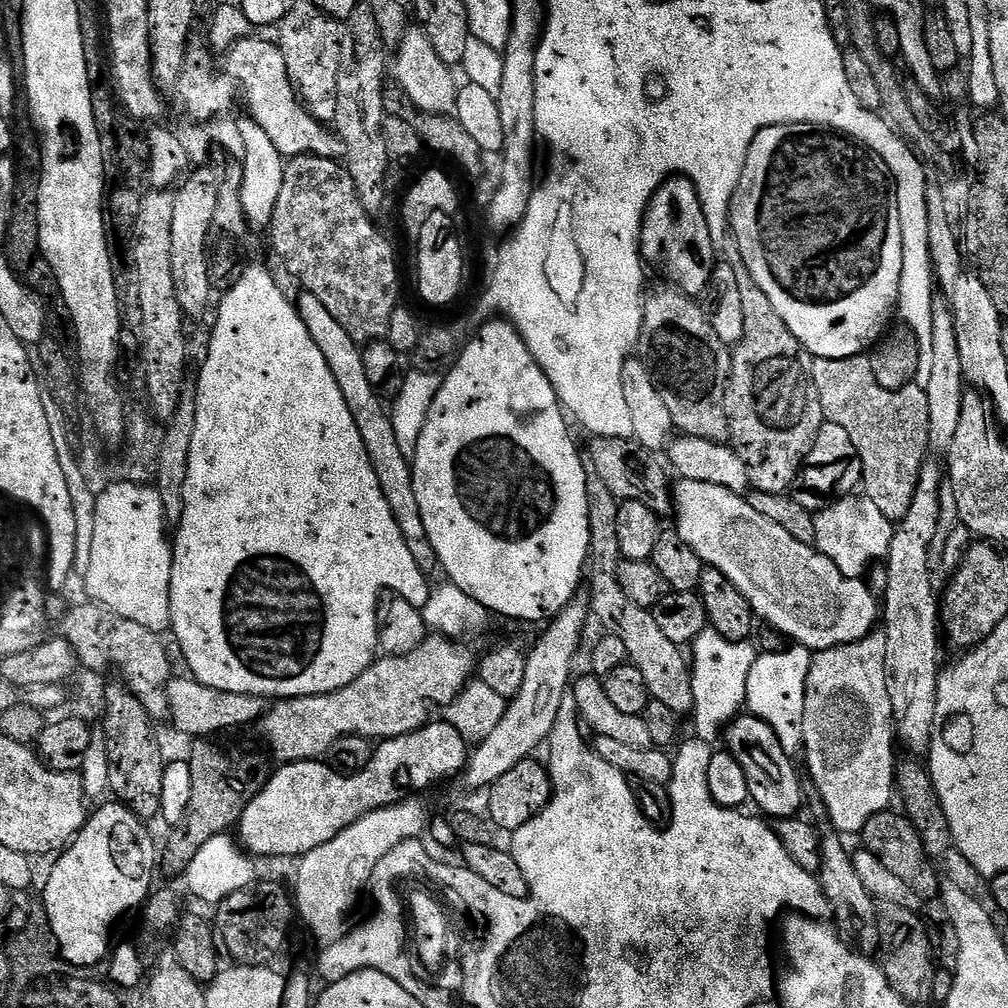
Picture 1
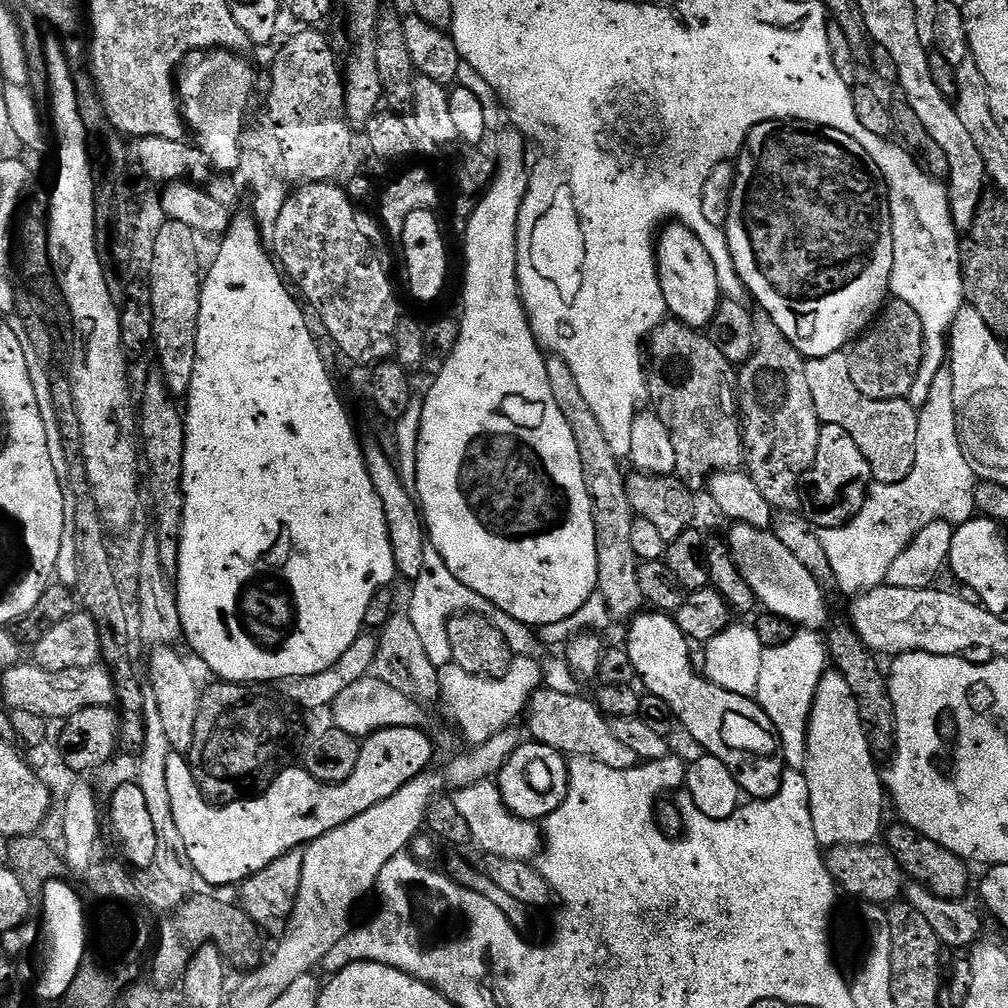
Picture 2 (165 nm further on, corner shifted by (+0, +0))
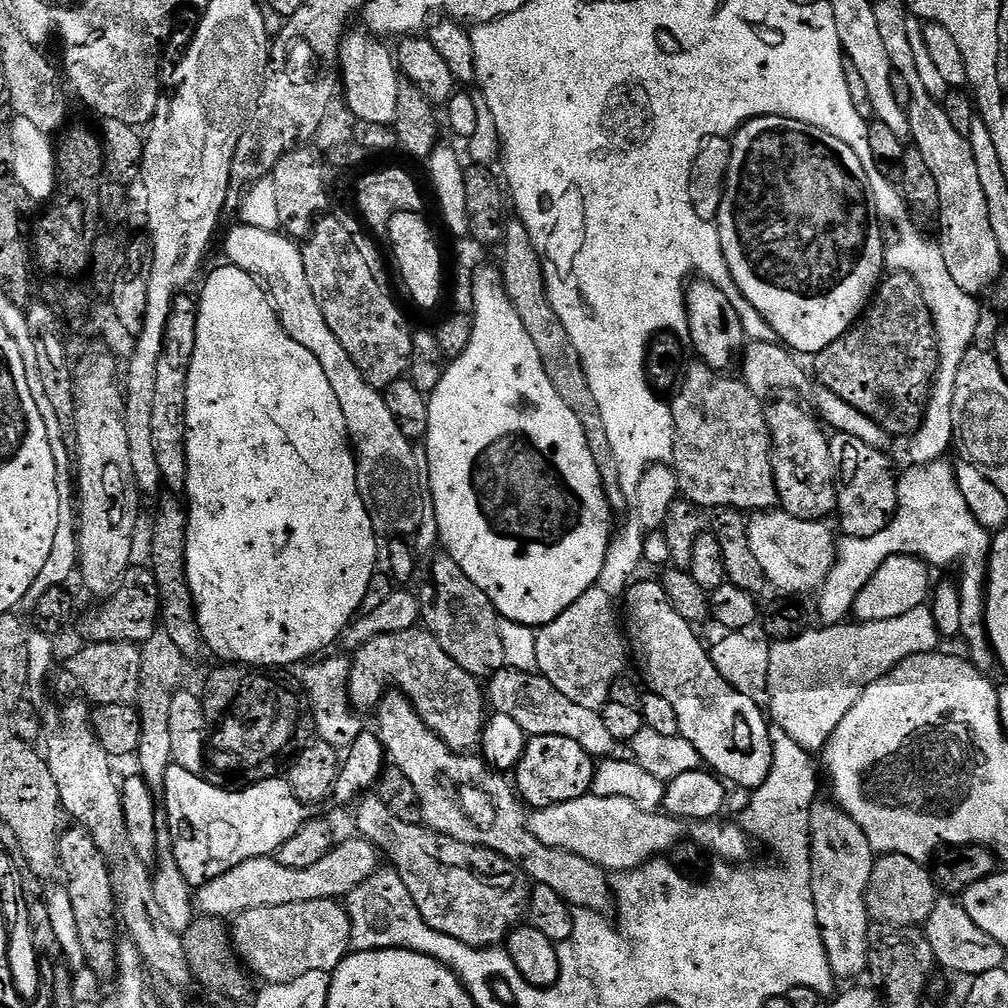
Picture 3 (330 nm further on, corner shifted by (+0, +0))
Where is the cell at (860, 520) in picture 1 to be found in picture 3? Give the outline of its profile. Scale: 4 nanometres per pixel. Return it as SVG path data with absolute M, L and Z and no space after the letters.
M947 461L913 465L897 479L898 507L895 518L886 530L874 538L845 537L837 547L836 564L821 588L818 612L825 627L845 623L853 613L855 604L866 584L891 557L914 556L931 567L952 566L960 563L962 580L960 589L960 633L970 653L968 658L979 672L996 677L1000 672L999 660L989 640L985 624L988 558L991 555L991 531L981 526L980 520L966 502L965 494L957 482L956 471Z

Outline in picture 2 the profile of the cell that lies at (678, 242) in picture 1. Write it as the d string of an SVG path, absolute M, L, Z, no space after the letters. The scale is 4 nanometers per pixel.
M669 222L663 225L656 238L656 269L668 316L691 328L707 329L718 310L722 293L716 263L702 238L685 224Z

